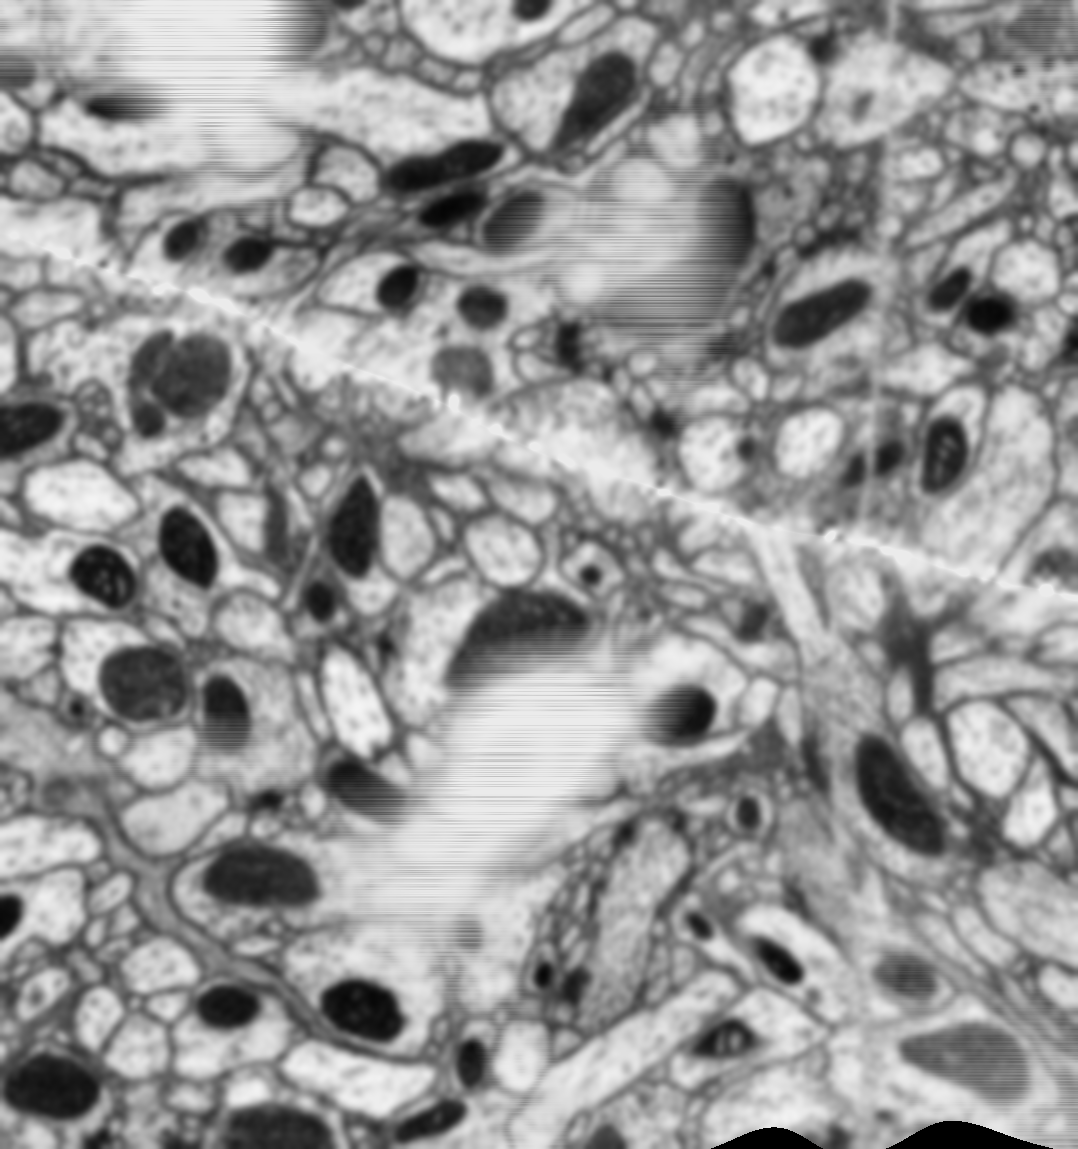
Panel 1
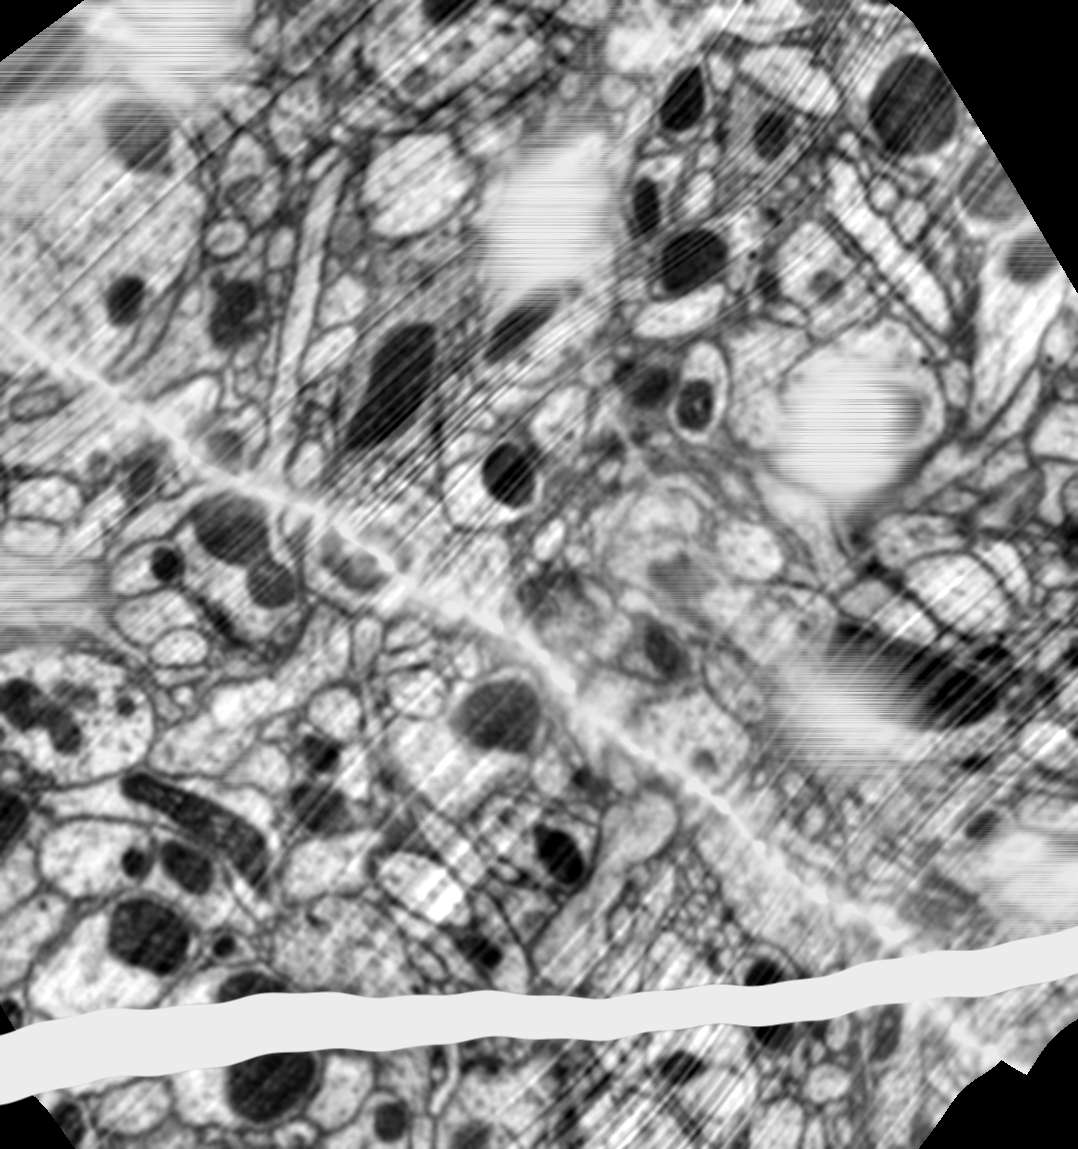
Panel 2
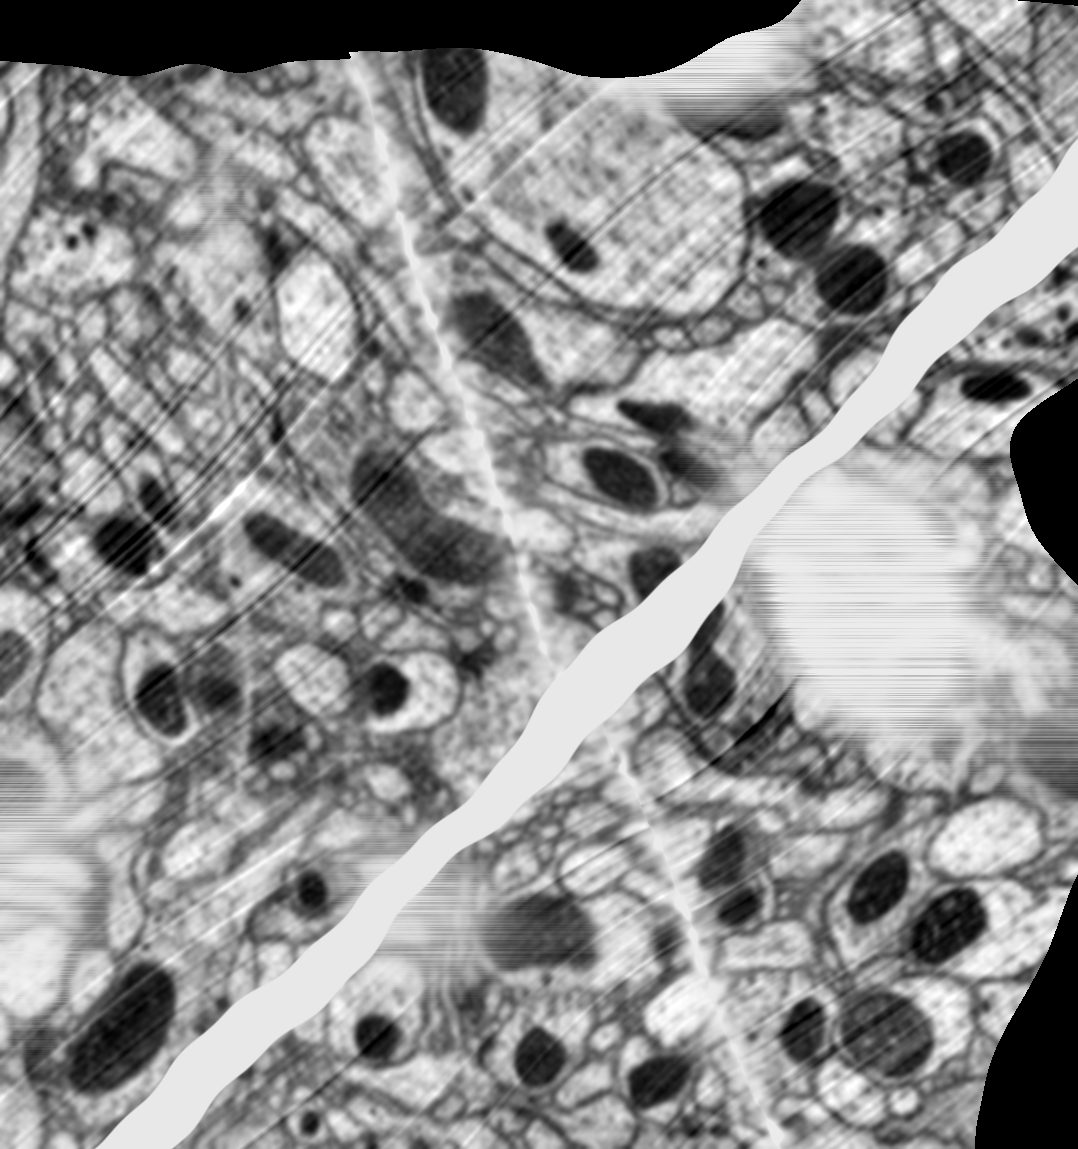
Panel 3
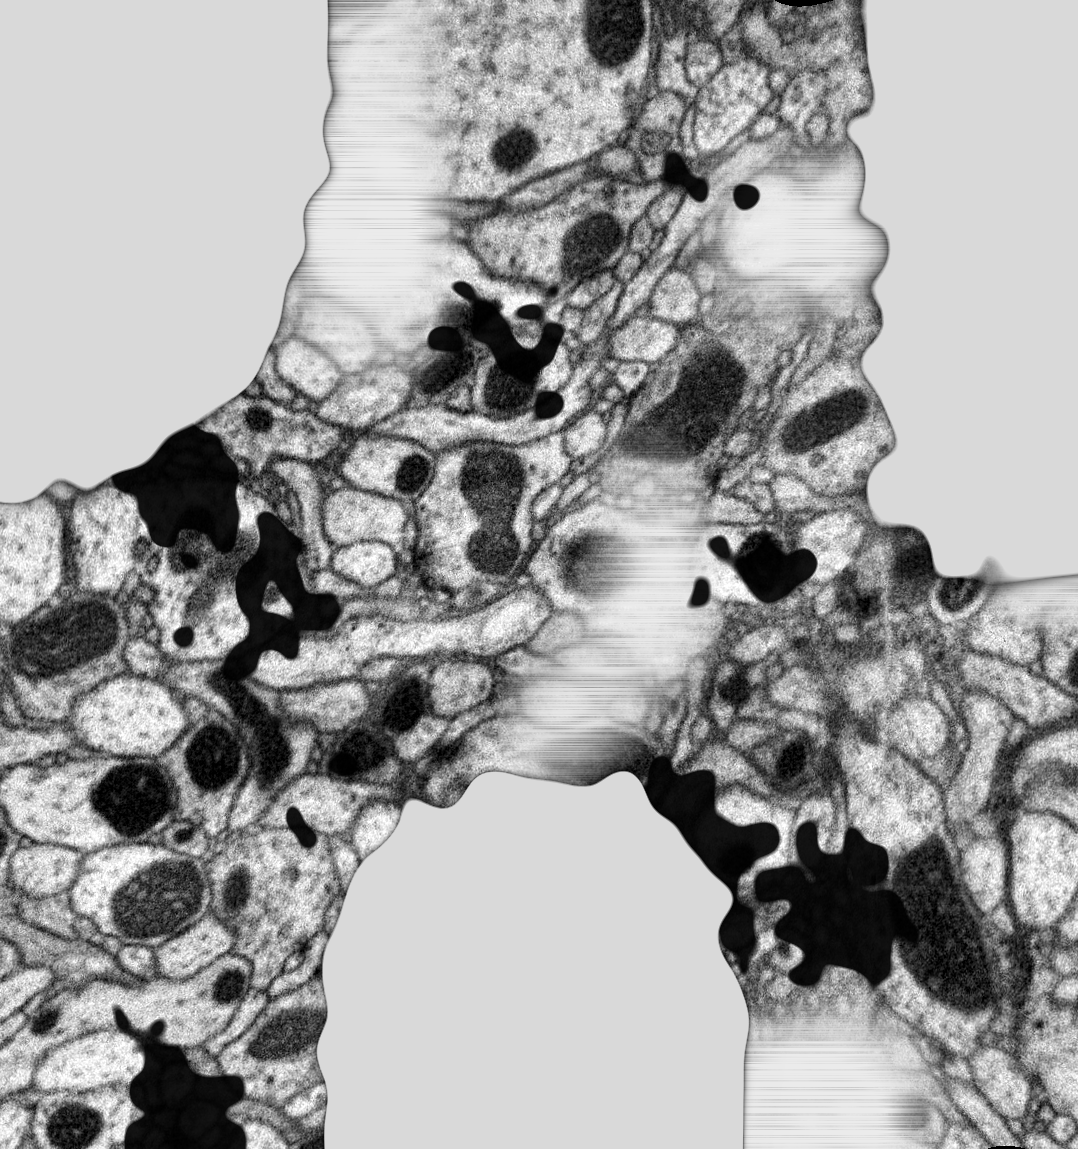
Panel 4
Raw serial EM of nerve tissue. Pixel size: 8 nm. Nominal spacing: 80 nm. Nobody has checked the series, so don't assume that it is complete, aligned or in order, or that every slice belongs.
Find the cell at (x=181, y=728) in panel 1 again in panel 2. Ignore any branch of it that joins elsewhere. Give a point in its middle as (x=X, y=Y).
(x=348, y=1079)

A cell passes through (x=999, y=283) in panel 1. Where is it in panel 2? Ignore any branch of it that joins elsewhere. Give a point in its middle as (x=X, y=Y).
(x=699, y=194)

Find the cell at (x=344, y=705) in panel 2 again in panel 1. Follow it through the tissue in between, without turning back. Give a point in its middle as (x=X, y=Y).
(x=402, y=535)

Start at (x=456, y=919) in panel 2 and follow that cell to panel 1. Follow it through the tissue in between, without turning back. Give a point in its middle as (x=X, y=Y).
(x=348, y=696)

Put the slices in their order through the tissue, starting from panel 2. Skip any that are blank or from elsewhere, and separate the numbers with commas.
2, 4, 3, 1

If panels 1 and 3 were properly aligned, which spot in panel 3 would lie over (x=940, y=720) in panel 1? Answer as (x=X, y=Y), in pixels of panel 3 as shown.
(x=83, y=947)

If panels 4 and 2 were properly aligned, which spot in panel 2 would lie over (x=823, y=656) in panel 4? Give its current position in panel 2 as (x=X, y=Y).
(x=602, y=527)

